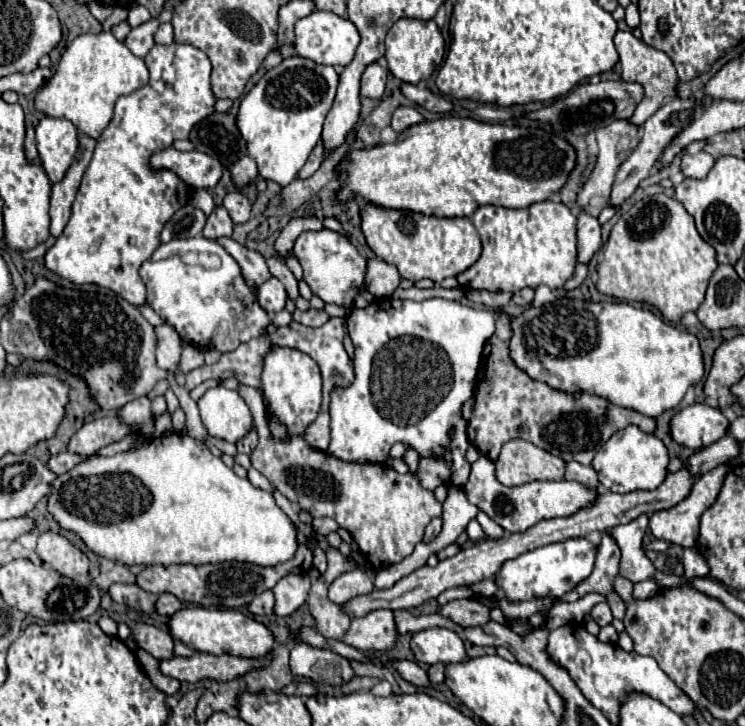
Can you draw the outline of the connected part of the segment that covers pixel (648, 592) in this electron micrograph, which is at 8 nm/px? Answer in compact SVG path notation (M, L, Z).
M645 580L645 582L639 582L633 586L633 596L637 600L643 600L643 598L651 598L659 592L659 586L655 580Z

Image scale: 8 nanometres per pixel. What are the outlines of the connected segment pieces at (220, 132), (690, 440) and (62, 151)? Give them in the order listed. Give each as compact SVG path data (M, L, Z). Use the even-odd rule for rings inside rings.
M233 104L225 114L213 112L189 134L189 140L195 144L199 152L205 152L213 158L217 158L223 166L229 166L231 162L243 158L247 154L245 140L241 138L237 126L235 126L237 106Z
M689 404L673 414L669 422L671 438L691 450L705 448L727 434L729 420L719 408L707 404Z
M43 116L35 126L41 168L51 182L59 182L73 164L77 152L77 128L65 118Z

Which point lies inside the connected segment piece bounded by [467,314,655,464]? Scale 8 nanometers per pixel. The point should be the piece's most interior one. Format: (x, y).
(508, 404)

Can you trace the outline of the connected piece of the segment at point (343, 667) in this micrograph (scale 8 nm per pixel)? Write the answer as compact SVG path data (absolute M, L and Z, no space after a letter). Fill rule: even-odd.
M295 644L291 648L291 672L329 686L341 686L355 676L347 658L309 644Z

